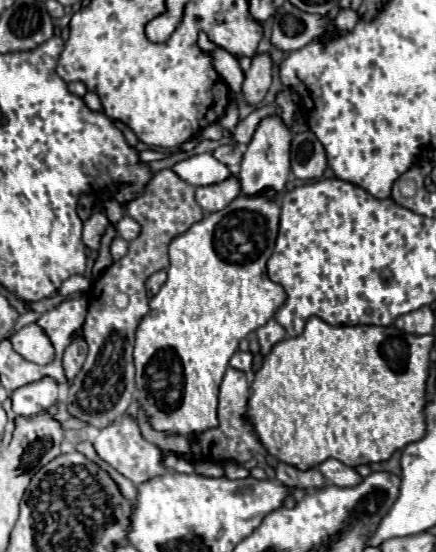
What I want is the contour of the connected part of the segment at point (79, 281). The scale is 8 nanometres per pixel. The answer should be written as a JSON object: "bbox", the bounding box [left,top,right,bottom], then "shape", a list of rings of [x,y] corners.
{"bbox":[59,275,91,295],"shape":[[[73,275],[69,277],[61,287],[59,287],[59,293],[61,295],[71,295],[71,293],[85,293],[91,285],[91,277],[87,275]]]}

